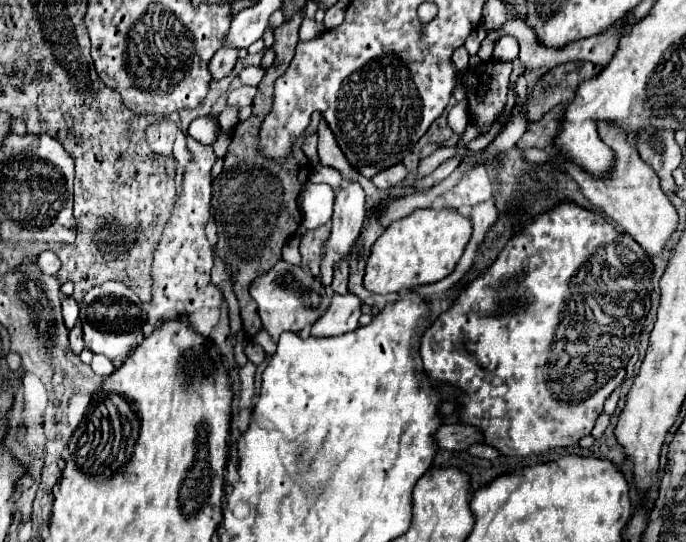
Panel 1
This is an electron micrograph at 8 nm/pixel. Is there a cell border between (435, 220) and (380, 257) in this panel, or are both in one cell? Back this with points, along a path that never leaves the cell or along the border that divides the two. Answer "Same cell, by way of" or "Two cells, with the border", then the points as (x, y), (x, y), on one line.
Same cell, by way of (408, 240)

